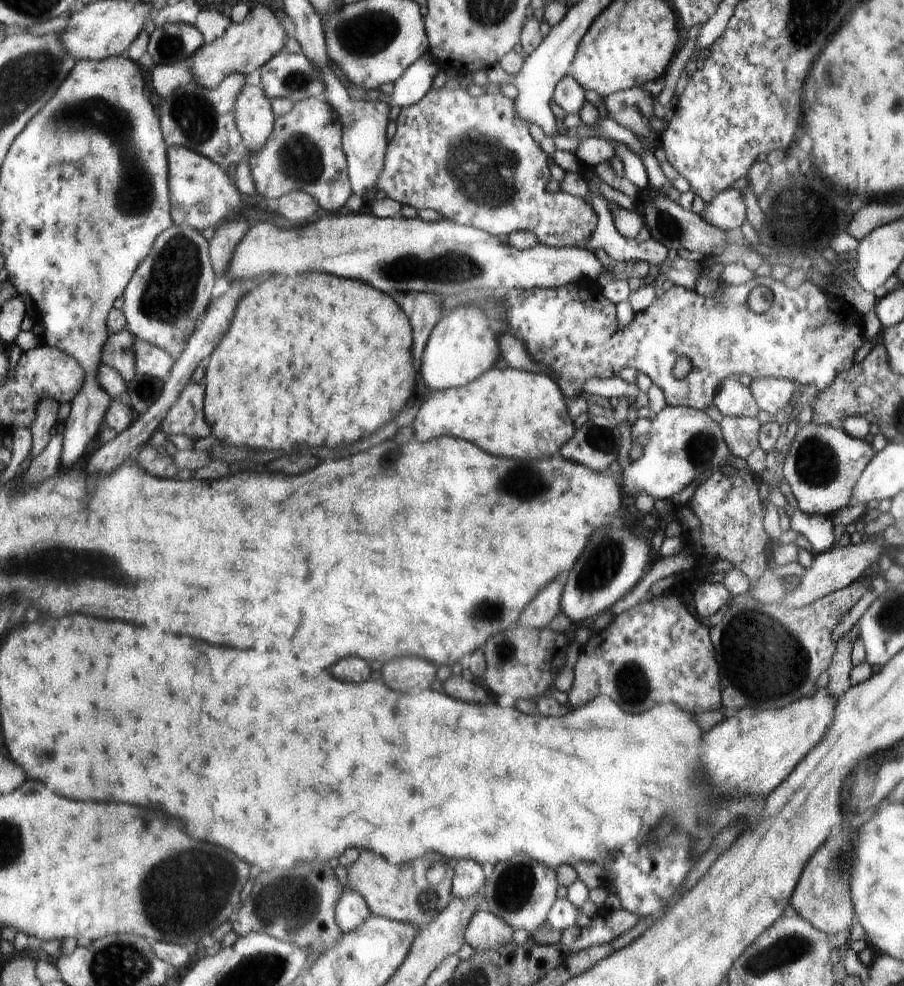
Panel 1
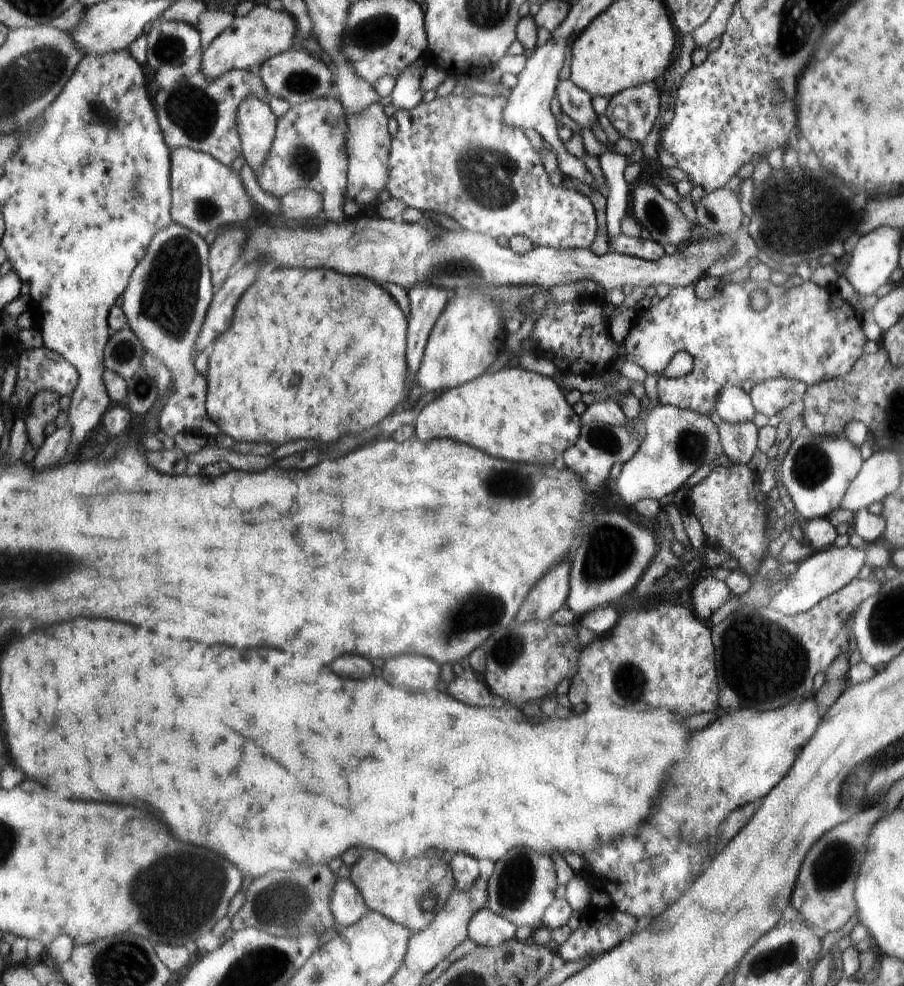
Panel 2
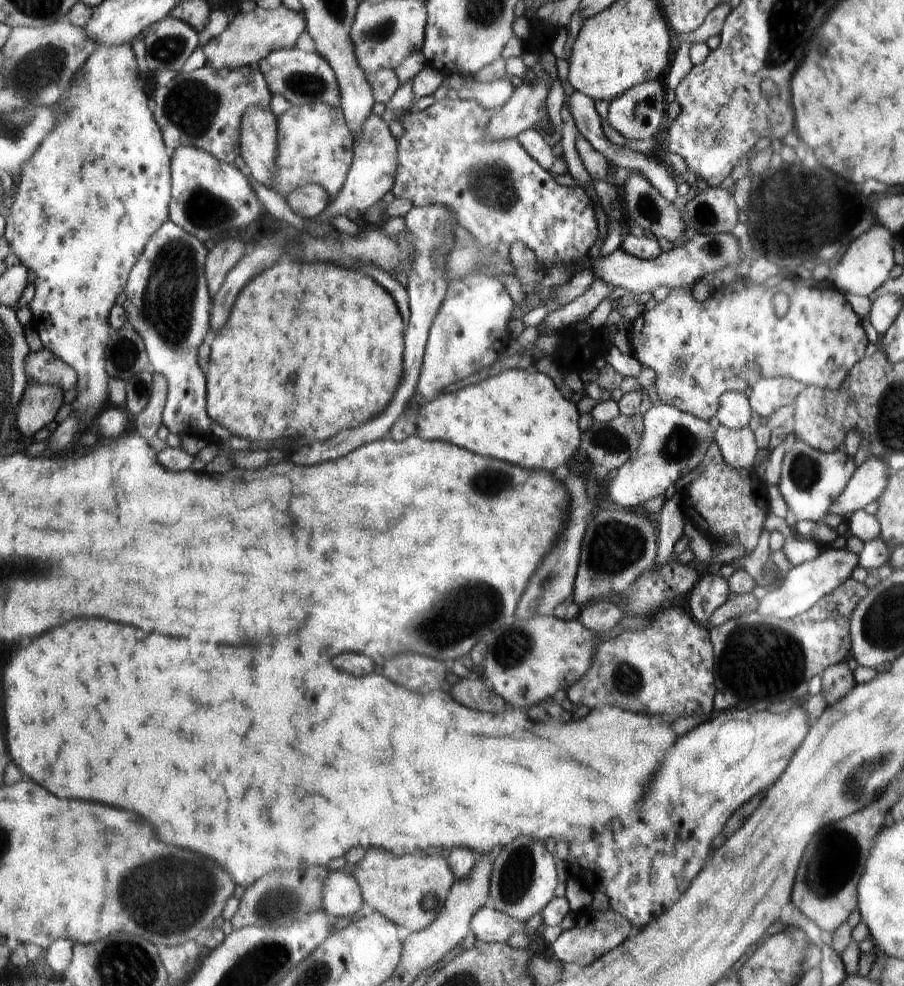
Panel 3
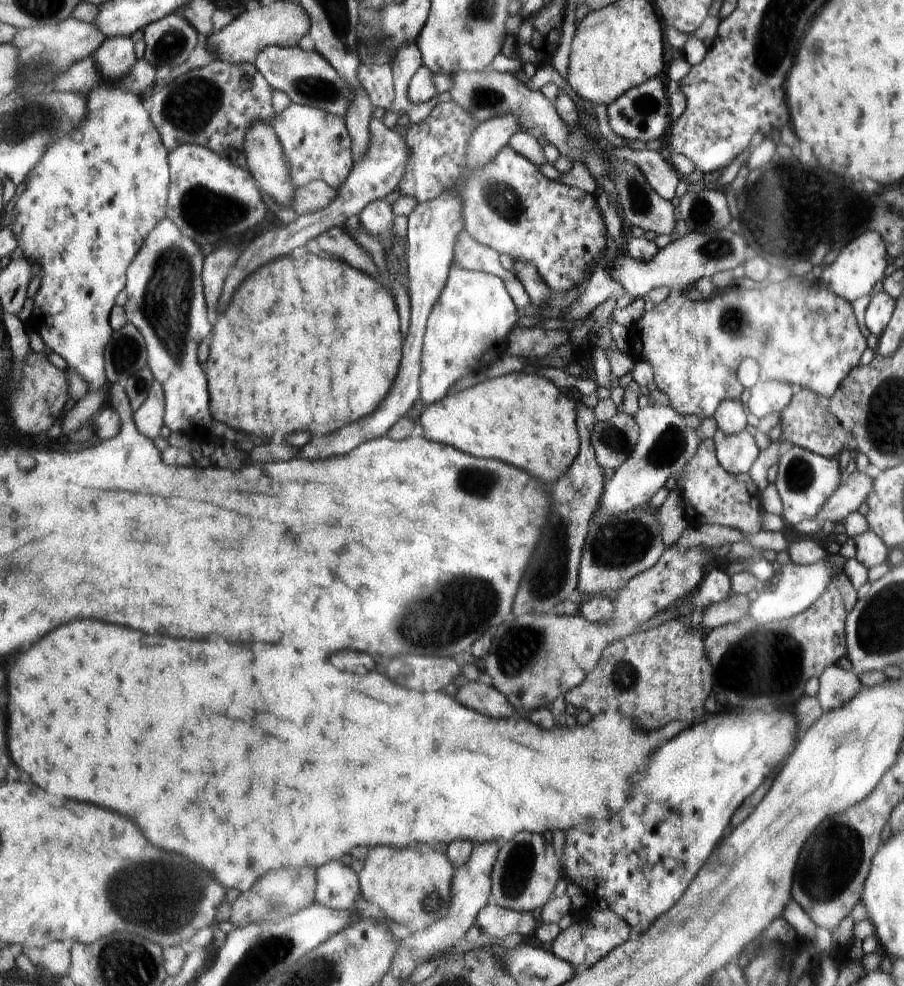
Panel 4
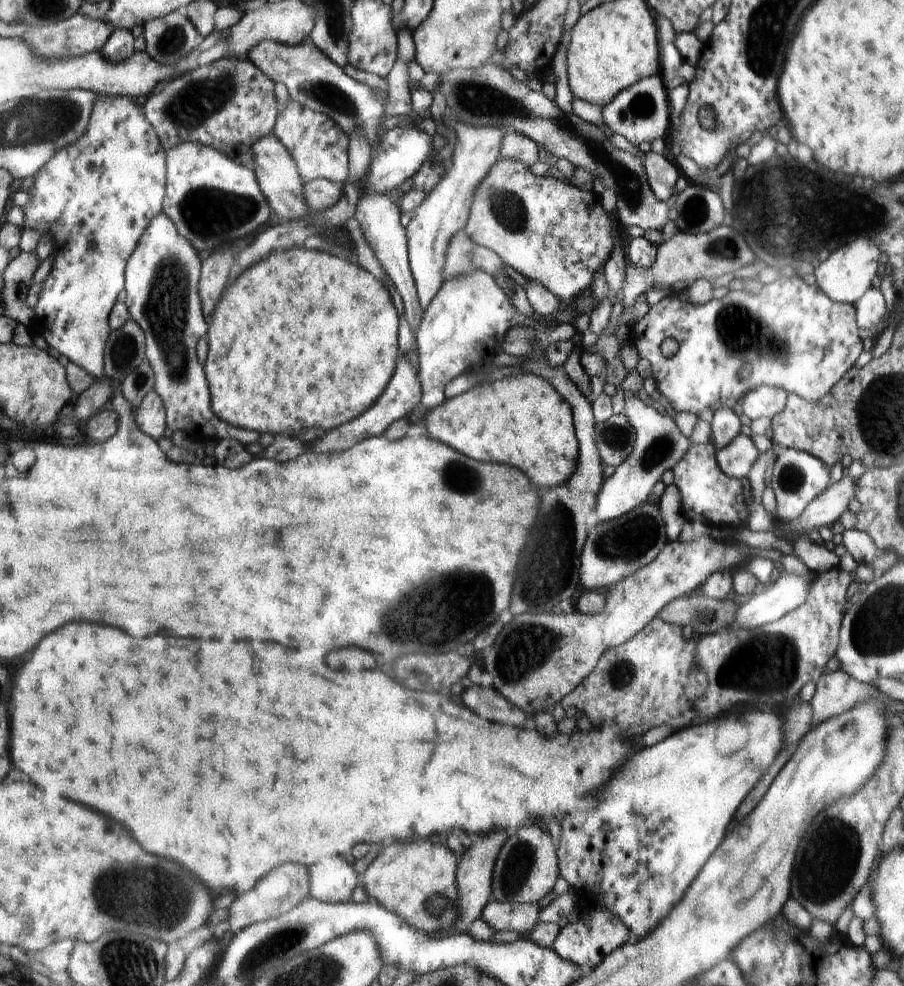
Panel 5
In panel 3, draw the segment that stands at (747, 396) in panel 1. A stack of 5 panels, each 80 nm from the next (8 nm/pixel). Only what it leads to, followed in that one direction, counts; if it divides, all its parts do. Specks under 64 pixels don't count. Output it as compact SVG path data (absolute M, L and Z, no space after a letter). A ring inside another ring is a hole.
M724 392L720 399L718 414L715 416L720 425L730 430L740 430L749 426L752 417L749 399L740 392Z

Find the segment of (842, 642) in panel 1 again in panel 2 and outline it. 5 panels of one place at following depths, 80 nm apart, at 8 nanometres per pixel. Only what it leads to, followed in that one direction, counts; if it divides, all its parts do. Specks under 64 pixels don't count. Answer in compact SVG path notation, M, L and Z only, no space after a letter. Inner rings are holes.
M847 650L846 653L838 655L832 661L832 664L825 670L824 684L817 693L813 694L822 714L827 711L827 708L831 708L842 691L849 686L847 674L850 663L848 663L849 658L846 654Z

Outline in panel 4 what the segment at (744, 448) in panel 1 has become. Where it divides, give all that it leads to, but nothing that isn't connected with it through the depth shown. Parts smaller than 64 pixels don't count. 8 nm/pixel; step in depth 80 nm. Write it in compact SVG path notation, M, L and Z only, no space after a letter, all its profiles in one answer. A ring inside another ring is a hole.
M717 430L713 441L718 453L719 464L723 466L723 469L736 476L749 474L760 452L753 436L746 430L734 436L726 436L722 430Z

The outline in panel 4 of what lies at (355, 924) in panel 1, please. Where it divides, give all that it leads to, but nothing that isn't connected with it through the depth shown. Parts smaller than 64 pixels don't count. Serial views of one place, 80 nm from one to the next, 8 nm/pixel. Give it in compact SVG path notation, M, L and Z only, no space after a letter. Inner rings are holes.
M330 860L316 868L315 903L335 910L354 910L356 896L362 890L358 887L358 875L340 860Z

